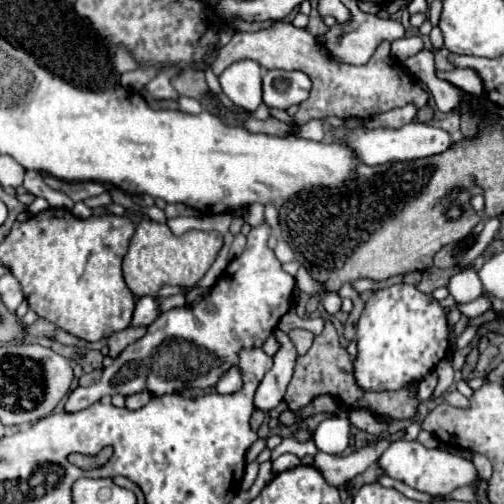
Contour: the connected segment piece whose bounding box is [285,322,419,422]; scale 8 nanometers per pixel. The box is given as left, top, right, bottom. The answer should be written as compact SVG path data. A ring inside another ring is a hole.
M329 322L325 324L325 330L313 338L313 344L307 350L307 354L297 358L293 378L287 386L285 402L287 402L289 410L297 412L297 410L305 408L307 404L311 404L311 400L325 396L325 394L333 396L337 400L339 408L345 408L345 410L359 408L359 410L365 410L373 418L387 416L393 422L413 422L417 418L417 412L419 412L419 398L417 398L417 394L411 394L407 388L391 390L391 392L389 390L373 392L373 390L359 388L359 384L355 380L353 360L347 356L347 350L339 344L337 332L335 332L333 324L329 324Z

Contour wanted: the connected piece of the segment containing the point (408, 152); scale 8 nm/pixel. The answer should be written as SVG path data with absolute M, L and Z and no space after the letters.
M411 122L399 130L365 130L365 128L355 128L355 130L347 130L347 128L339 128L327 130L331 134L333 142L341 142L341 144L349 144L357 158L363 164L369 166L377 166L377 164L385 164L385 162L399 162L399 160L417 160L417 158L427 158L427 156L435 156L439 152L447 152L447 148L451 148L453 140L449 136L449 132L445 132L443 128L435 128L429 124L421 124L421 122Z

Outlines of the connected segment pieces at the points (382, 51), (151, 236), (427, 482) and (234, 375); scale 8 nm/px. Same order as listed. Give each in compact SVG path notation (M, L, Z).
M273 22L273 26L269 26L265 30L259 30L259 32L237 32L237 34L233 34L229 44L221 48L217 60L213 62L213 72L219 76L227 66L231 66L233 62L239 62L239 60L255 60L265 70L271 70L271 68L301 70L311 78L313 85L309 98L303 104L299 104L299 112L295 114L297 124L305 124L313 118L325 118L325 116L337 116L337 118L343 118L343 120L347 120L347 118L361 118L363 120L363 118L371 118L371 116L381 114L381 112L389 112L393 108L401 108L401 106L411 104L411 102L417 108L423 108L429 102L429 92L423 90L423 86L417 84L415 80L411 80L411 76L407 76L397 62L393 62L389 42L383 42L367 64L353 66L353 64L345 64L345 62L339 62L337 58L333 58L331 52L309 30L295 28L293 24L287 24L287 22Z
M141 220L135 230L135 236L131 238L129 250L123 258L125 282L137 298L155 296L163 286L191 288L197 280L205 276L221 246L223 246L223 236L219 232L187 230L185 234L175 236L167 224Z
M397 440L393 442L379 458L379 466L383 468L383 474L391 476L391 478L397 478L401 482L405 482L407 486L415 488L415 490L421 490L421 492L427 492L427 494L433 494L433 496L445 496L461 486L471 486L475 488L479 484L479 474L477 474L477 468L473 466L471 460L467 458L461 458L461 456L455 456L447 450L441 450L441 448L425 448L421 446L417 440L413 442L405 442L405 440Z
M235 368L229 370L215 386L215 390L219 394L235 394L235 392L239 392L239 388L243 388L243 378Z

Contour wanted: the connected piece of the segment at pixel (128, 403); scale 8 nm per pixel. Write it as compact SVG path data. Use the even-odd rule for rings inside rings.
M147 392L127 396L127 400L125 400L125 408L127 408L127 410L139 410L139 408L143 408L143 406L151 400L149 396L151 396L151 394L147 394Z

